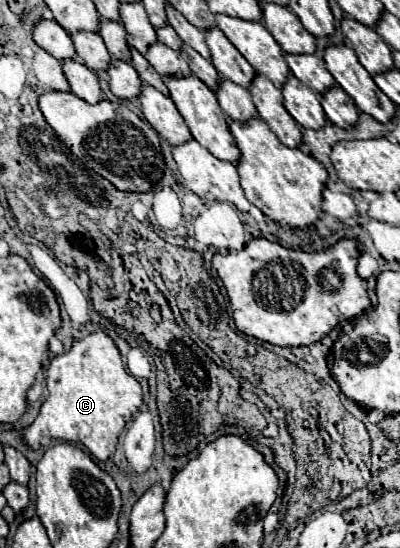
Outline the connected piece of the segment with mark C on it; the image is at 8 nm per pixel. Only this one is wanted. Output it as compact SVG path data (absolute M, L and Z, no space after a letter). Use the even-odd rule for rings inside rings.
M103 330L75 340L69 352L51 360L47 388L49 396L37 420L25 428L25 442L31 448L39 448L43 436L53 436L71 444L83 444L97 460L107 460L115 452L121 430L143 404L141 384L127 372L119 348Z

